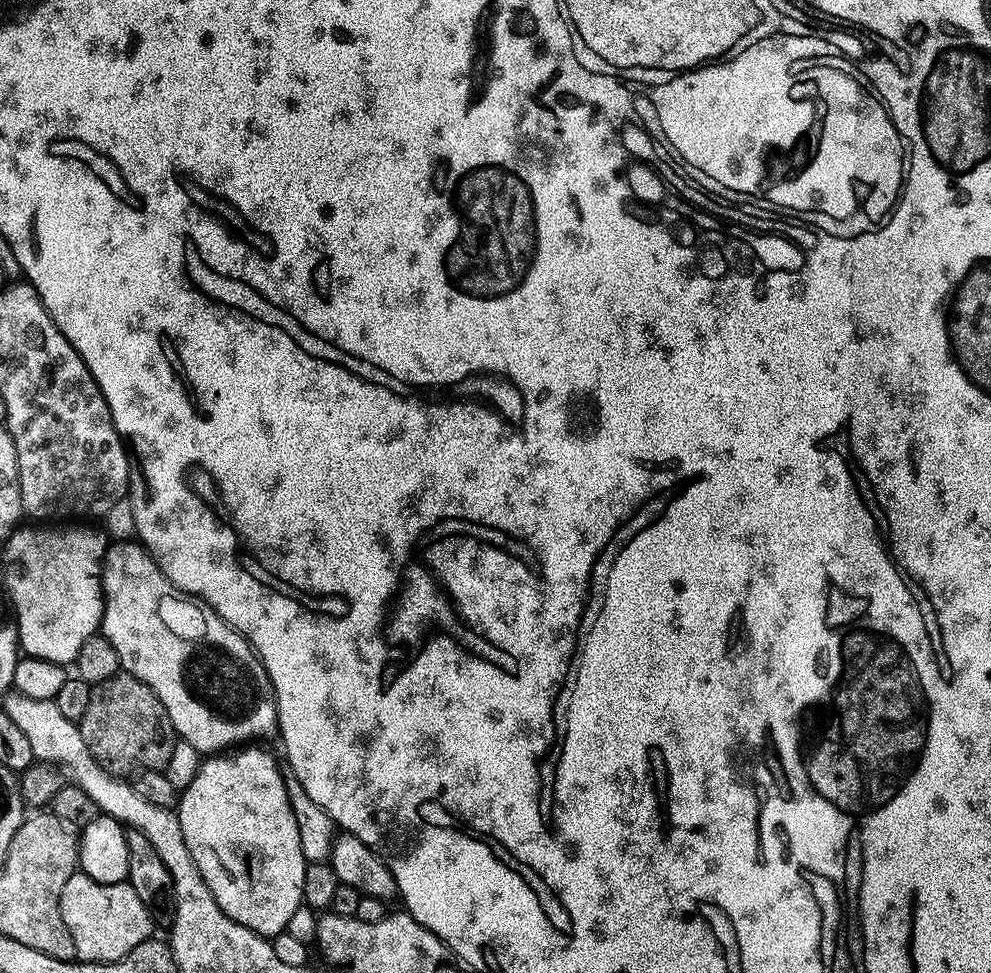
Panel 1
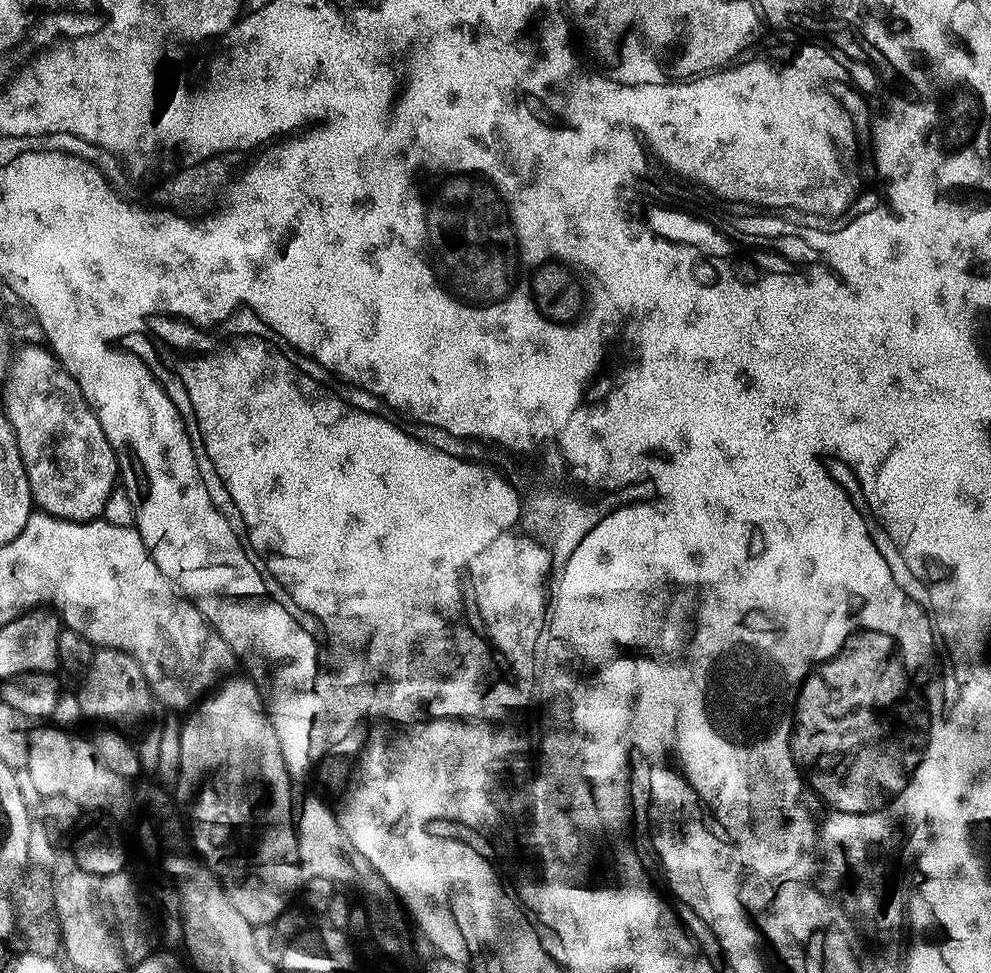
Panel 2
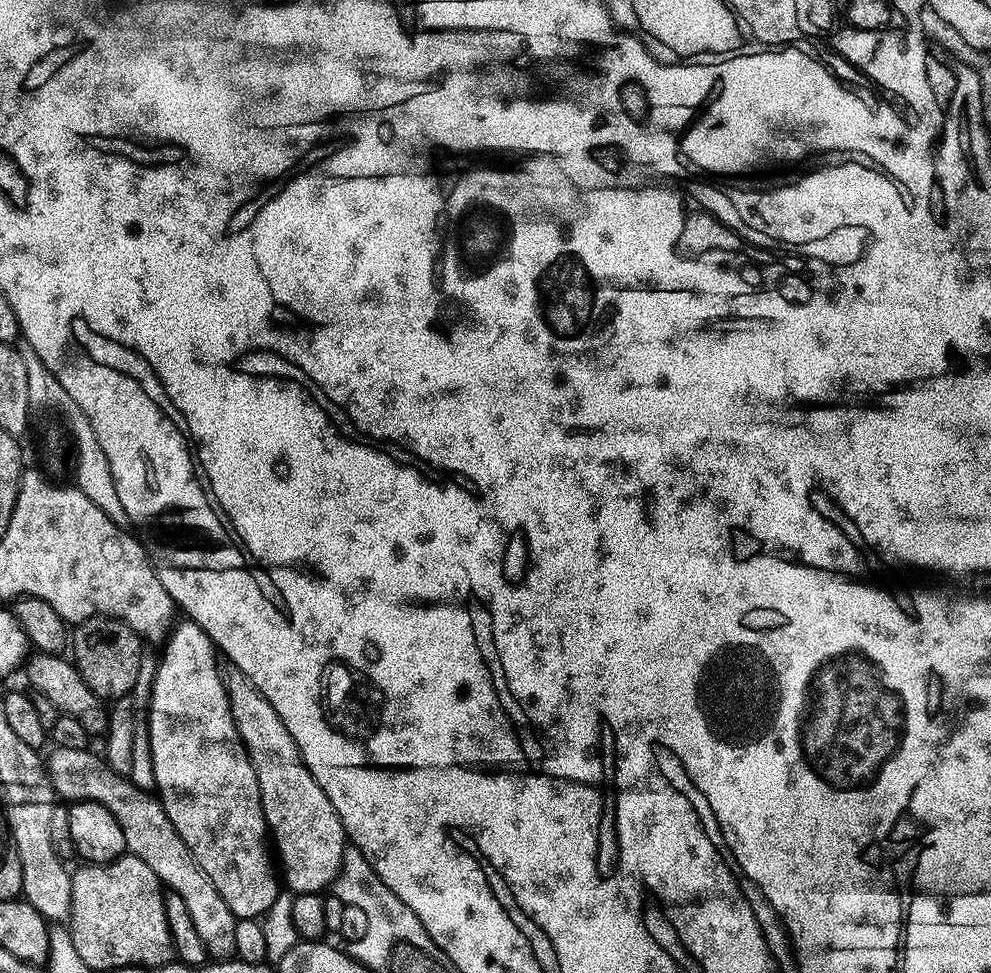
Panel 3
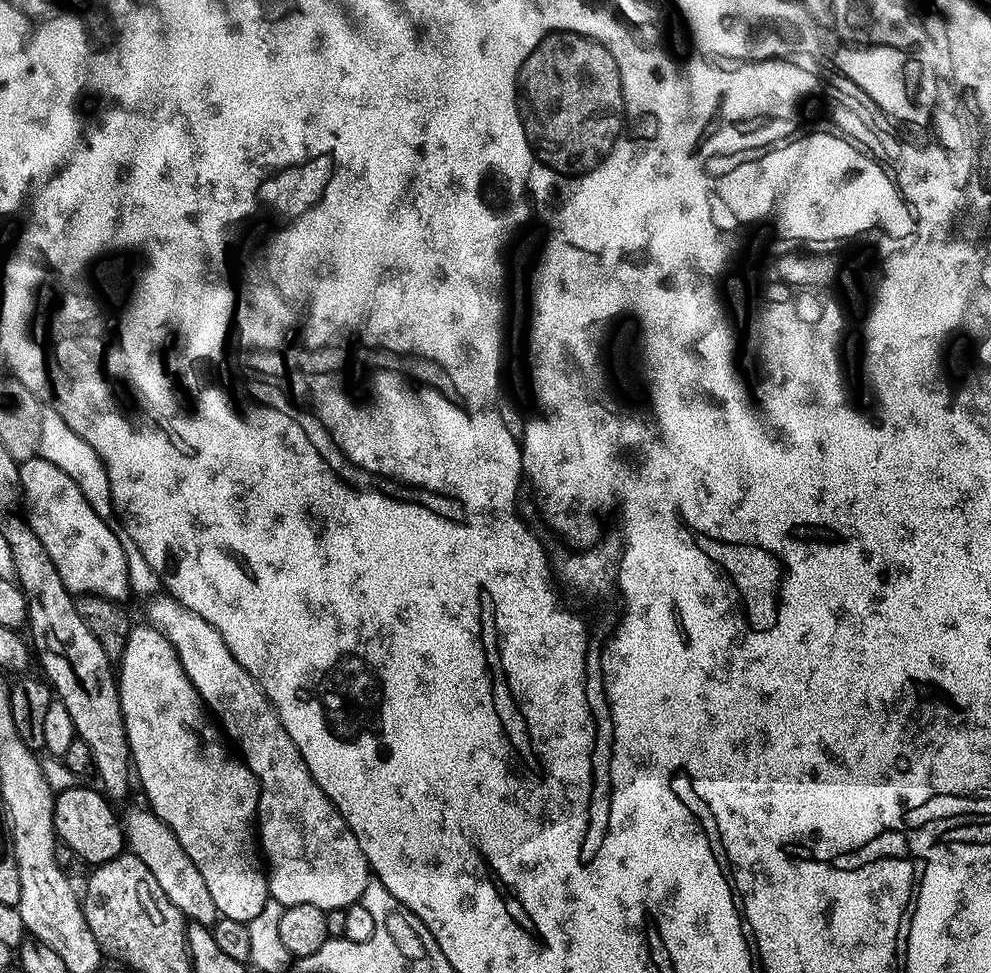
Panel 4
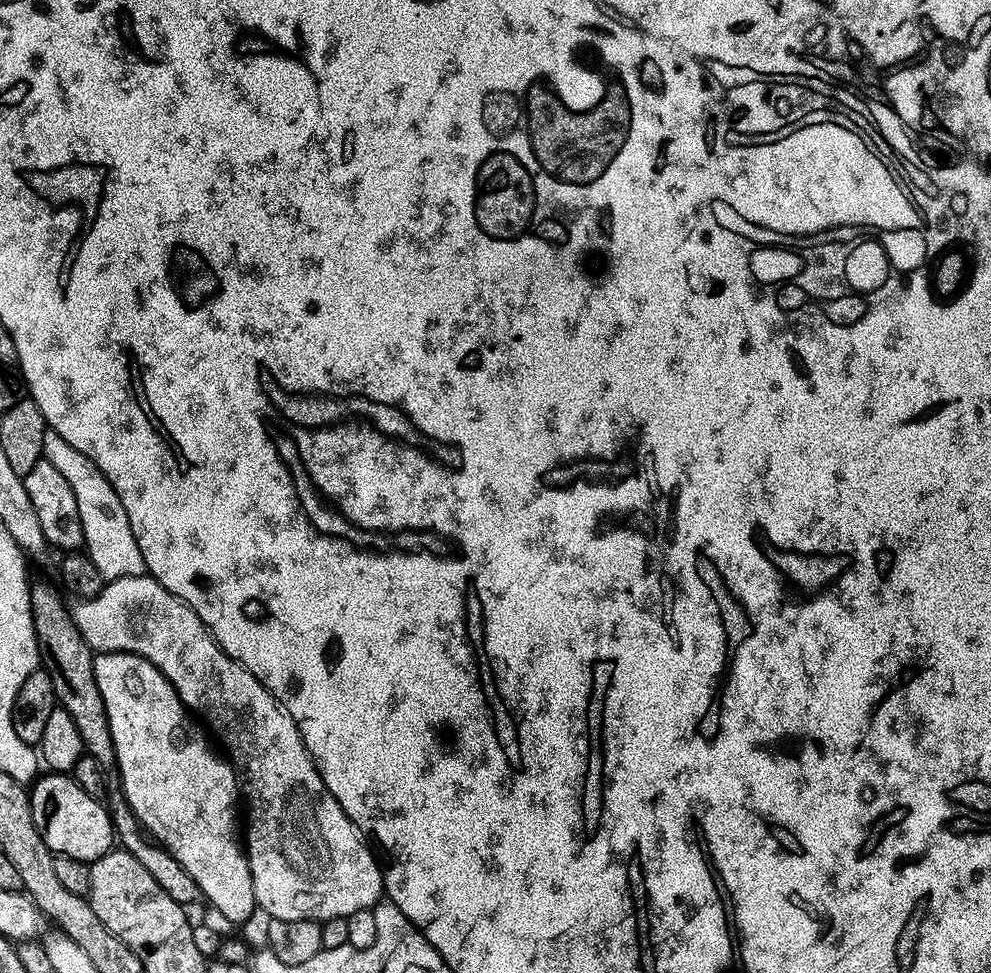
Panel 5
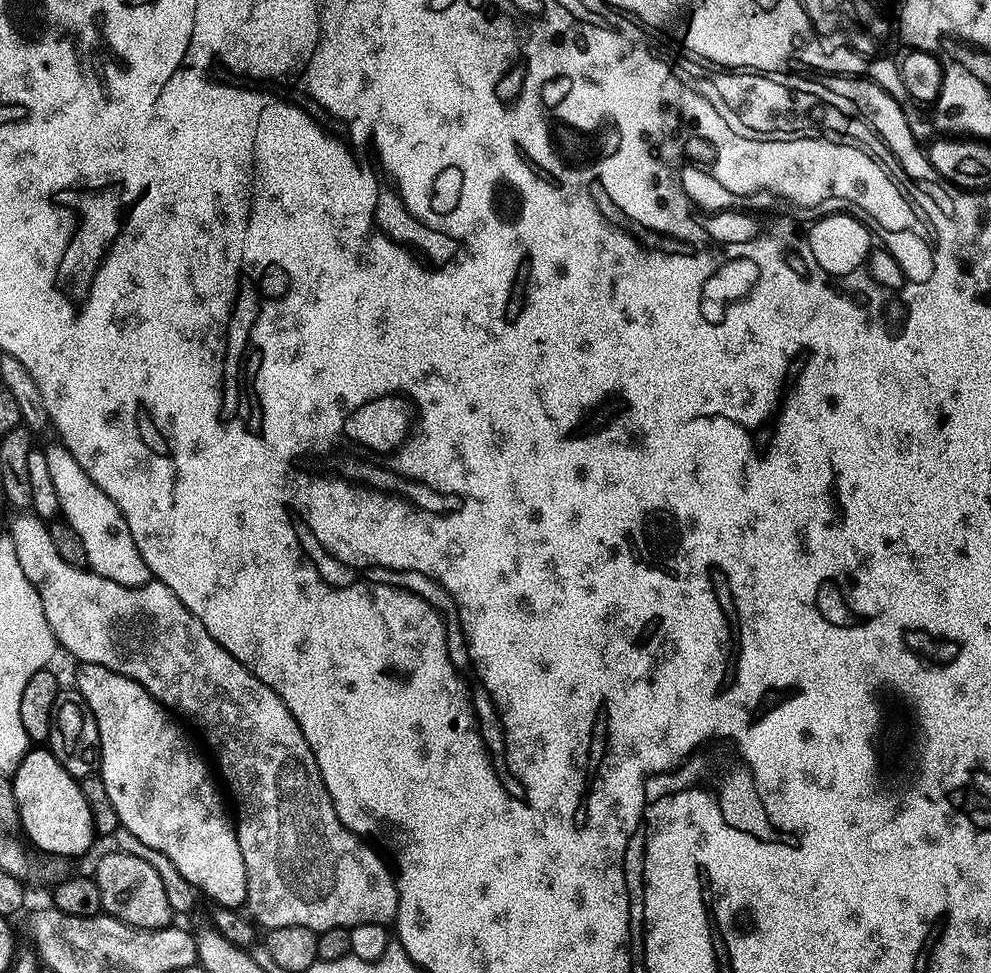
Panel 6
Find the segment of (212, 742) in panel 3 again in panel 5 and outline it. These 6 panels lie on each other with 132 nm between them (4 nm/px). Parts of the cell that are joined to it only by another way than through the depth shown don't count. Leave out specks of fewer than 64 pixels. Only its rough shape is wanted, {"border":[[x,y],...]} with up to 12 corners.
{"border":[[101,652],[124,800],[240,926],[238,773],[162,670]]}

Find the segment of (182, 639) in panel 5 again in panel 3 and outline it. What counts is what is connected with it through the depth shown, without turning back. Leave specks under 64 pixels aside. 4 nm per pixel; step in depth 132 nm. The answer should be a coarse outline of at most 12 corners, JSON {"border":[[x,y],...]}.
{"border":[[246,674],[226,683],[283,883],[331,889],[342,822]]}

